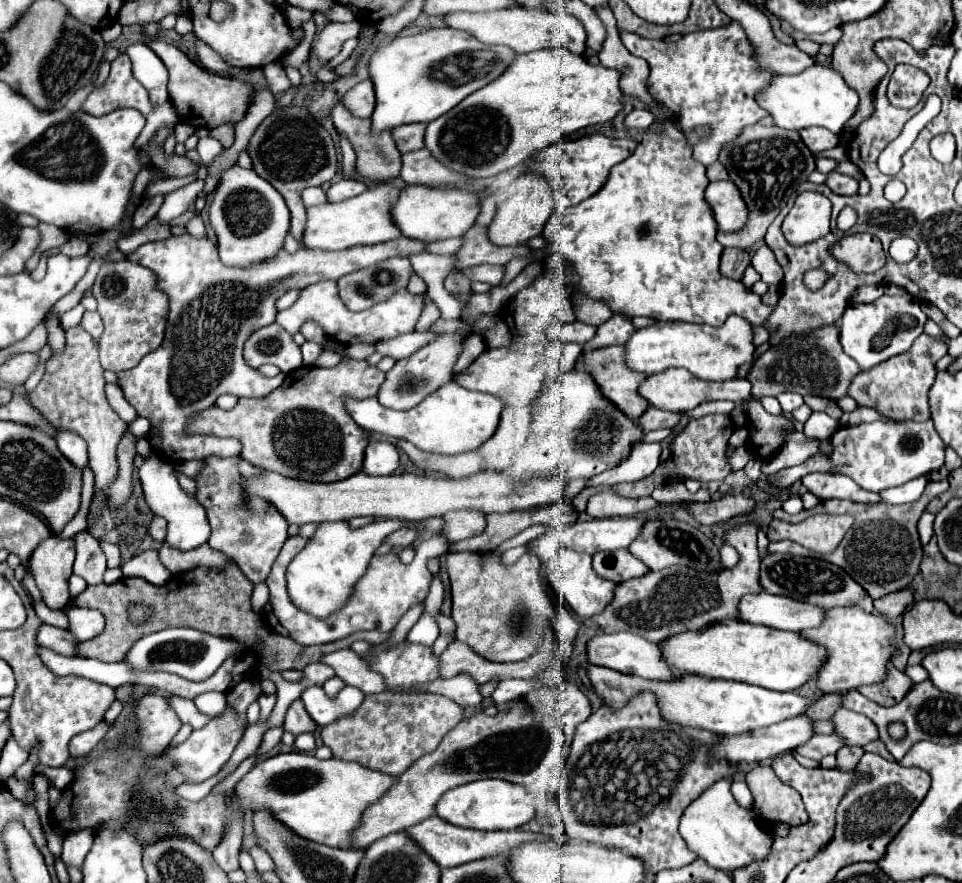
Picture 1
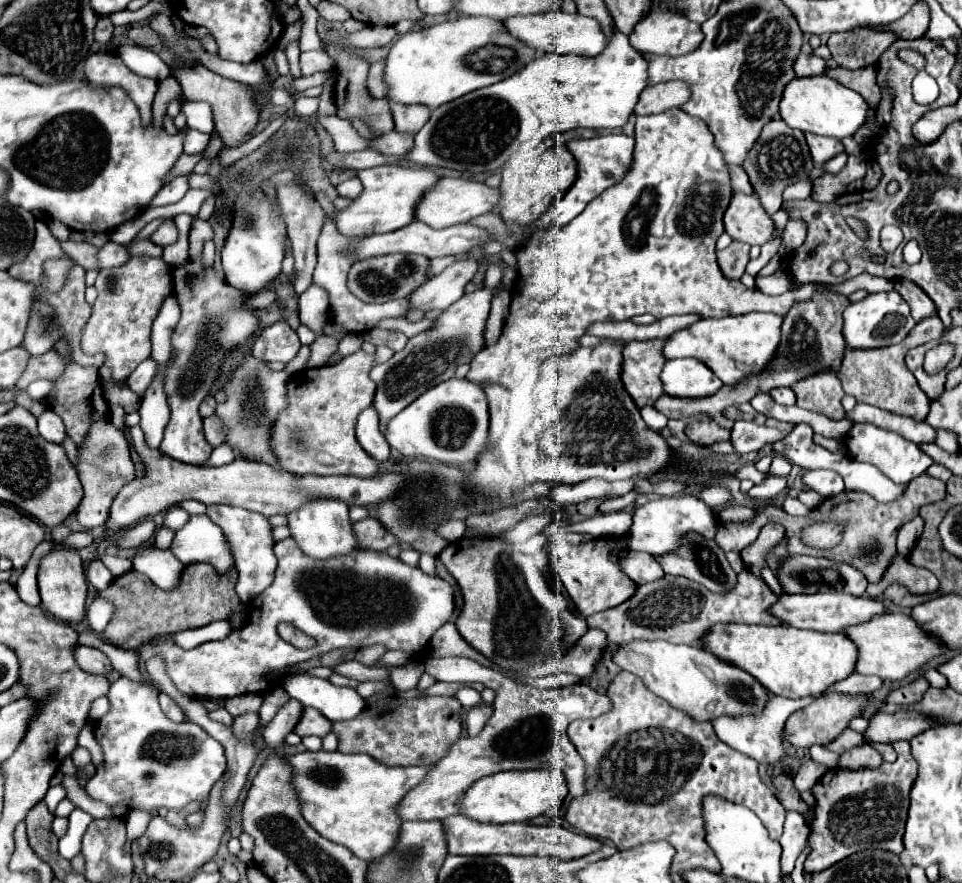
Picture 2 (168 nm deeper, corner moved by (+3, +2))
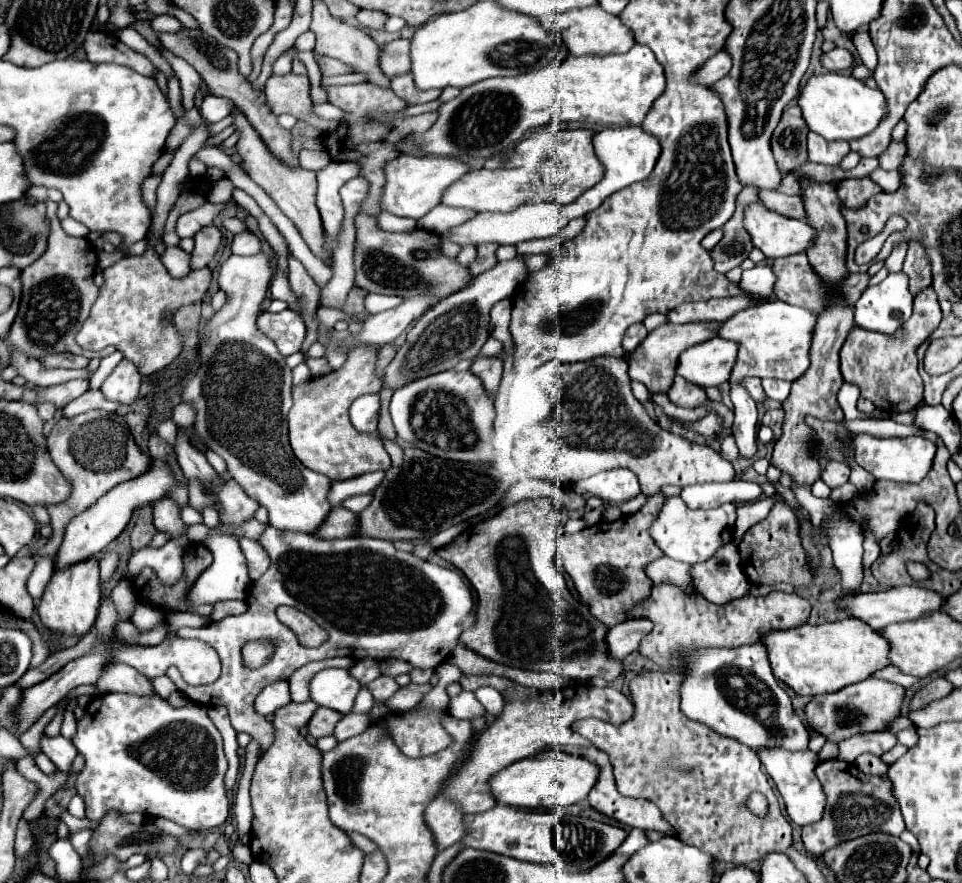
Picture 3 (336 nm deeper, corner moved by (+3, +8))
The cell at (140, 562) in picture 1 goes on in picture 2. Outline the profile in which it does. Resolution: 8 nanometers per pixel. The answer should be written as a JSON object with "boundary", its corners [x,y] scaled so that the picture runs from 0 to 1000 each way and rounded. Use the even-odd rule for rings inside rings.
{"boundary":[[[155,619],[138,631],[138,644],[153,651],[163,665],[178,667],[186,663],[186,651],[190,647],[190,638],[178,629],[178,624],[165,624],[163,619]]]}

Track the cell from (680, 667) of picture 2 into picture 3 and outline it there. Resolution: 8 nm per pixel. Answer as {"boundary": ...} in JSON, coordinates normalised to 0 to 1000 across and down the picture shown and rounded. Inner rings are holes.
{"boundary":[[[795,728],[768,735],[710,737],[712,771],[708,776],[708,803],[720,817],[731,817],[741,828],[762,835],[785,853],[799,848],[837,851],[841,828],[822,801],[822,789],[804,767]]]}

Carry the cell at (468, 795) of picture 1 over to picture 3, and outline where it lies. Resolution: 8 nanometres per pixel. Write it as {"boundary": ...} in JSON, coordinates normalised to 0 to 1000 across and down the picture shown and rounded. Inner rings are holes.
{"boundary":[[[571,848],[558,857],[542,860],[529,866],[510,882],[510,896],[519,909],[544,916],[569,916],[569,914],[591,914],[600,907],[610,905],[623,880],[623,869],[608,857],[591,855],[583,848]]]}

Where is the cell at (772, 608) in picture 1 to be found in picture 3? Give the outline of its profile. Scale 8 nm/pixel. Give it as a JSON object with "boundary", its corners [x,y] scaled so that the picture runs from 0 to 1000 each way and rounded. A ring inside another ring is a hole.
{"boundary":[[[943,663],[943,665],[928,665],[922,669],[914,669],[914,672],[893,672],[889,676],[878,678],[874,687],[878,692],[883,692],[885,696],[889,696],[891,701],[897,701],[899,706],[903,706],[907,712],[916,712],[926,706],[949,703],[949,701],[962,699],[966,694],[978,692],[980,683],[982,683],[982,676],[968,667],[959,667],[955,663]]]}

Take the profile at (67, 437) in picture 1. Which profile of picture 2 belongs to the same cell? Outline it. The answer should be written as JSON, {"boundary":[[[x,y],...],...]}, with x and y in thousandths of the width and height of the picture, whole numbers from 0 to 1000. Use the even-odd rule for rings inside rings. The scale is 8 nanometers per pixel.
{"boundary":[[[47,465],[41,470],[41,493],[53,502],[65,502],[70,497],[70,488],[65,475],[55,465]]]}

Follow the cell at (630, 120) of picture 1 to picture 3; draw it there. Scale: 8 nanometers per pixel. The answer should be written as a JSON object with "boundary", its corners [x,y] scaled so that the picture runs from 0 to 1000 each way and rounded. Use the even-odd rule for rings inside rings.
{"boundary":[[[747,58],[743,65],[739,65],[735,69],[735,74],[731,74],[731,78],[727,78],[727,83],[722,83],[722,94],[733,94],[733,96],[741,96],[747,89],[752,89],[758,80],[760,80],[760,65],[754,58]]]}

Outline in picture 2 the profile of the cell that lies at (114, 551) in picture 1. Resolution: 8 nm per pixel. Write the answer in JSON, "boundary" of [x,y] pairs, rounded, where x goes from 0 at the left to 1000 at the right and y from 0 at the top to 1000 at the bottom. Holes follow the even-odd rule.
{"boundary":[[[93,601],[78,602],[72,606],[63,617],[68,619],[74,619],[78,622],[83,622],[90,619],[97,615],[97,608]]]}

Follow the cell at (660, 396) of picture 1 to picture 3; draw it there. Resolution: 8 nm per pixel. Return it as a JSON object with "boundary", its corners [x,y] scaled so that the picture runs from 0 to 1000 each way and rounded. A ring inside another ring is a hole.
{"boundary":[[[749,382],[727,388],[708,400],[704,425],[729,438],[745,438],[758,429],[766,407],[766,395],[764,386]]]}

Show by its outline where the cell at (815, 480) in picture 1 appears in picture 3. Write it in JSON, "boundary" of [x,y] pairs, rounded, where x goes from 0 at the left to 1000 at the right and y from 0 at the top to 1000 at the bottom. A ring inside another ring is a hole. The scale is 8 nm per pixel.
{"boundary":[[[866,522],[866,524],[862,524],[862,527],[856,531],[853,542],[866,554],[866,552],[878,549],[880,542],[883,542],[883,536],[885,536],[885,531],[883,531],[880,524],[870,524],[870,522]]]}

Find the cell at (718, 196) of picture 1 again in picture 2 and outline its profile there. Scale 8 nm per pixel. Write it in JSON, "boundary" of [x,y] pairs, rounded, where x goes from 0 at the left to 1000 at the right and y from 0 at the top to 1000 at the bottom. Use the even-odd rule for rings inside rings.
{"boundary":[[[762,216],[760,230],[752,243],[754,262],[770,275],[793,277],[804,268],[804,250],[793,239],[785,221]]]}

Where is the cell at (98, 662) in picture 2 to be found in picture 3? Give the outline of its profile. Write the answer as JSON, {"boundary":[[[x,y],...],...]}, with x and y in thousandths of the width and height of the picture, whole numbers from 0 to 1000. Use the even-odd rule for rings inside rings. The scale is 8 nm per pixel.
{"boundary":[[[115,751],[99,776],[103,778],[105,785],[124,783],[124,785],[138,785],[138,787],[147,787],[147,789],[161,787],[157,771],[153,767],[149,767],[144,760],[140,760],[128,751]]]}

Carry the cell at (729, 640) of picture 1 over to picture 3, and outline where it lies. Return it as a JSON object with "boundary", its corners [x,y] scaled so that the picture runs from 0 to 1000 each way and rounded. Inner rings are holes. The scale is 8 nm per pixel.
{"boundary":[[[880,699],[868,706],[856,708],[833,708],[816,715],[801,715],[797,721],[797,737],[801,744],[804,764],[816,771],[831,787],[866,785],[880,776],[893,773],[905,767],[910,760],[926,753],[922,724],[905,712],[899,703]]]}

